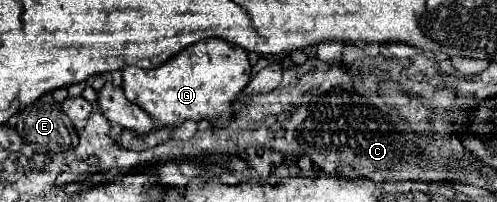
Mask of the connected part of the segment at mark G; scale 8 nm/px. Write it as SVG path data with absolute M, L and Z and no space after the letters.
M209 38L187 46L159 68L153 68L151 76L137 66L123 66L121 74L125 96L149 116L161 120L163 126L179 126L185 120L201 118L225 126L231 116L231 102L239 98L251 78L251 64L243 48L219 38Z

